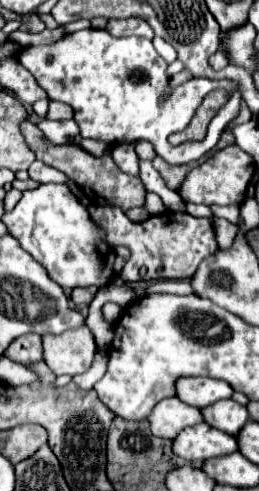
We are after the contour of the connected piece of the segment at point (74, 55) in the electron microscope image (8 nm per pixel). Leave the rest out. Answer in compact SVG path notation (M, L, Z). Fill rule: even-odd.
M87 28L65 34L53 44L27 46L19 52L17 60L33 74L37 84L47 90L51 100L65 102L73 108L73 120L77 122L83 138L93 138L107 144L149 140L155 152L169 164L189 164L211 152L217 146L223 130L239 116L241 108L241 92L233 80L209 78L195 78L177 86L165 104L159 104L163 90L169 86L169 78L165 74L167 62L157 56L157 50L147 38L113 38L107 30ZM215 88L229 90L231 98L211 120L207 138L203 142L171 146L167 142L169 134L185 130L197 106Z

